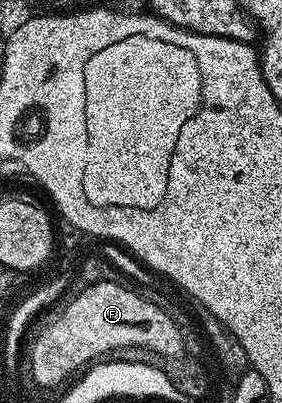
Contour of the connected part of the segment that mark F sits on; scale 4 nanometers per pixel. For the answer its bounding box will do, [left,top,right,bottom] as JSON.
[30,281,184,387]

